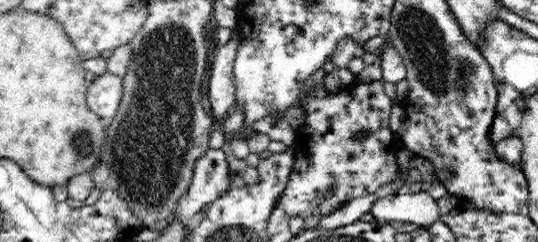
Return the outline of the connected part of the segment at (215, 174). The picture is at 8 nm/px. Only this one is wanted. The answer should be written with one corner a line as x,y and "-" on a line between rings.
222,149
208,150
207,154
196,162
194,184
190,186
190,196
187,202
182,204
180,215
190,220
200,212
202,206
218,199
220,194
226,195
230,185
232,188
232,176
228,174
228,162

